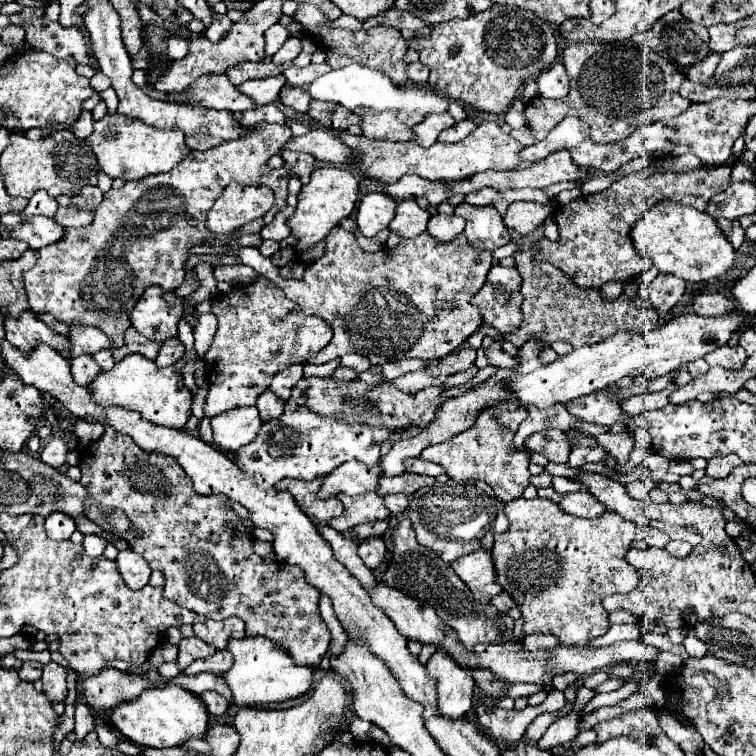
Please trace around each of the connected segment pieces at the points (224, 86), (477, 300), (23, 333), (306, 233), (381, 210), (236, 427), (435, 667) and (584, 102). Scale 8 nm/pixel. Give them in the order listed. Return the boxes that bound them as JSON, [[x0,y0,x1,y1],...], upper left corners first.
[[166,75,256,111],[470,265,522,335],[4,313,70,359],[288,167,358,253],[356,191,396,237],[212,405,262,451],[426,649,474,719],[524,43,690,143]]

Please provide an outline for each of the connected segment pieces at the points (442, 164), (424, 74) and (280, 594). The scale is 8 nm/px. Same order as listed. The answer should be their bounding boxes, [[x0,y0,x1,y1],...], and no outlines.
[[334,123,522,183],[406,63,430,85],[80,427,330,665]]

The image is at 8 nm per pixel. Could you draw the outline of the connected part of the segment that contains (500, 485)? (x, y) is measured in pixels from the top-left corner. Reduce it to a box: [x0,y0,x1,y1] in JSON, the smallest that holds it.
[418,405,530,503]

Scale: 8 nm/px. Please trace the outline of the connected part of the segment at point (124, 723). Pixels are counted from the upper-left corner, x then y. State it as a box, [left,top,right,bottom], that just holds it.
[110,685,208,747]

